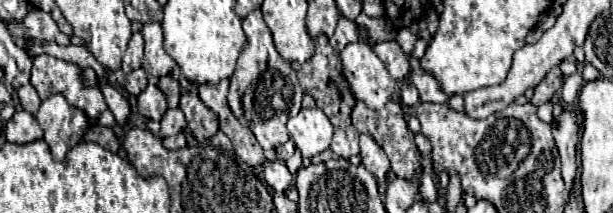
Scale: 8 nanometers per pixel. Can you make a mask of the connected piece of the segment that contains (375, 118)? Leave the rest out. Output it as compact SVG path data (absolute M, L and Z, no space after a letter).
M389 100L381 110L371 110L363 102L357 102L353 108L353 114L351 114L351 120L353 120L353 126L357 128L357 132L371 134L375 138L375 142L385 150L385 154L391 162L391 170L399 178L411 178L421 168L421 154L413 142L413 132L407 128L399 102Z

